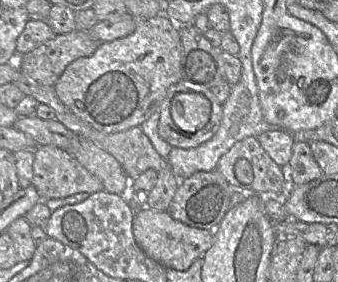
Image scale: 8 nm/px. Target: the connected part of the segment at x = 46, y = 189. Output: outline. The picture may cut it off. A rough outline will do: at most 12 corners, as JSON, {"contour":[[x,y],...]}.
{"contour":[[34,150],[32,185],[43,201],[104,190],[70,153]]}

